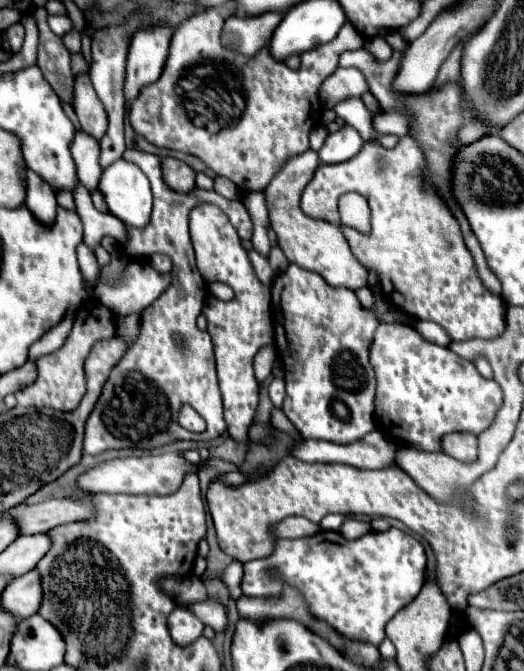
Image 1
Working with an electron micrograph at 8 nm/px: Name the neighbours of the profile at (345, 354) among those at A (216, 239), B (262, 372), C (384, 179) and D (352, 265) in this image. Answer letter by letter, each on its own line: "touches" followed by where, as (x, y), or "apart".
A: touches (272, 315)
B: touches (276, 350)
C: touches (383, 298)
D: touches (321, 276)

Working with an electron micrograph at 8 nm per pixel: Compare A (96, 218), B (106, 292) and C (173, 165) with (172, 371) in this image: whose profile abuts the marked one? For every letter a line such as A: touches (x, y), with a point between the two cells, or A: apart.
A: touches (128, 236)
B: touches (159, 296)
C: touches (167, 185)

